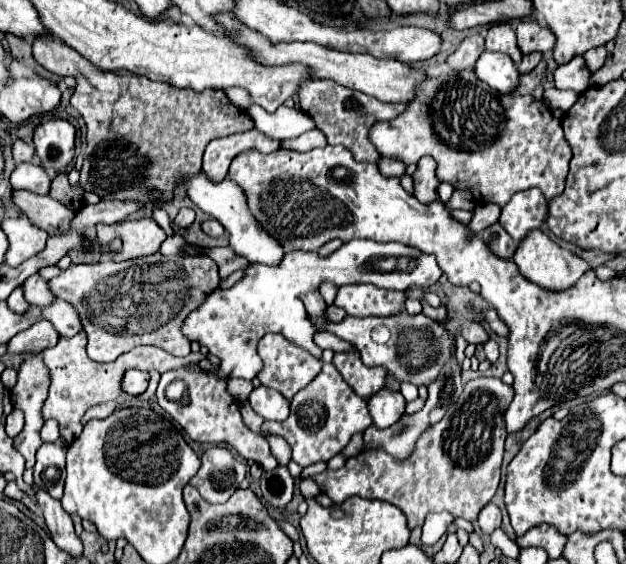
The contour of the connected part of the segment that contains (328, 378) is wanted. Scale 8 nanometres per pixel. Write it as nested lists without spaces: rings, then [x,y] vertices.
[[[327,363],[307,387],[295,393],[291,399],[291,415],[281,423],[265,421],[261,431],[281,435],[291,447],[291,459],[301,467],[307,467],[317,461],[329,461],[349,443],[355,433],[363,433],[369,425],[371,417],[367,411],[367,401],[353,393],[341,373]]]

